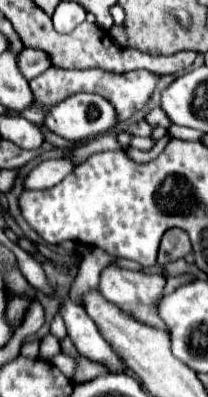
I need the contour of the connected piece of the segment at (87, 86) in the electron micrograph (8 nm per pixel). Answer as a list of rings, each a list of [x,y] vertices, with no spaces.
[[[50,67],[38,77],[29,80],[29,88],[33,92],[33,104],[29,108],[21,110],[19,114],[31,122],[43,124],[49,110],[53,106],[57,106],[59,102],[63,102],[65,98],[69,98],[71,94],[95,92],[113,104],[113,108],[117,110],[117,124],[119,124],[119,122],[129,120],[135,114],[135,110],[141,110],[147,104],[155,84],[157,84],[157,74],[143,72],[143,70],[113,74],[113,72],[105,72],[105,70],[57,70],[55,67]]]

